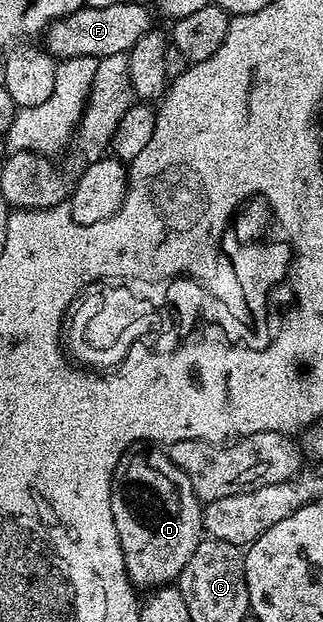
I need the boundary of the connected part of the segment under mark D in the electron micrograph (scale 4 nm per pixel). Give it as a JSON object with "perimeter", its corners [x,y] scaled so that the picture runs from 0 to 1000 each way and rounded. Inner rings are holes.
{"perimeter":[[[406,715],[375,730],[368,741],[356,748],[350,778],[344,780],[344,831],[356,831],[356,857],[368,857],[381,915],[399,923],[399,934],[415,945],[433,947],[433,944],[449,944],[446,947],[483,947],[533,939],[554,931],[557,918],[579,908],[579,902],[591,897],[591,889],[604,887],[607,879],[628,868],[628,849],[622,846],[625,820],[628,810],[613,802],[604,786],[591,786],[591,773],[579,773],[579,760],[567,760],[567,754],[554,754],[554,748],[542,748],[520,728],[502,723],[495,717]]]}

